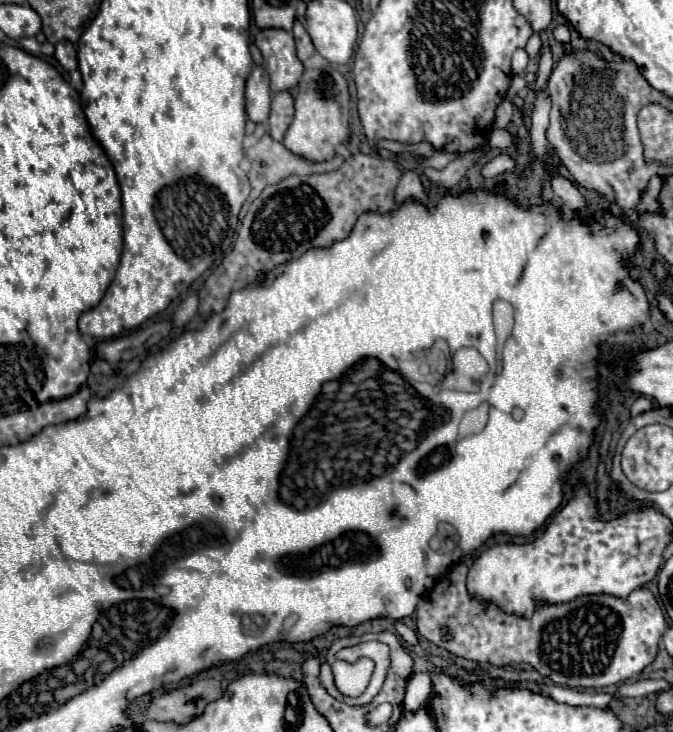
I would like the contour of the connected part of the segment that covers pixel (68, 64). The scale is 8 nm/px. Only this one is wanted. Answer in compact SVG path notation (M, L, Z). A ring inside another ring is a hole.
M61 41L55 45L55 59L61 63L65 71L75 71L77 69L77 53L71 41Z

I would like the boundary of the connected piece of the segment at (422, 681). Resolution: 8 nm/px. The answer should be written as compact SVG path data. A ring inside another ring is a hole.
M415 673L409 679L409 685L406 686L403 709L407 713L415 713L415 711L427 707L431 697L433 697L433 681L431 681L431 677L427 673Z

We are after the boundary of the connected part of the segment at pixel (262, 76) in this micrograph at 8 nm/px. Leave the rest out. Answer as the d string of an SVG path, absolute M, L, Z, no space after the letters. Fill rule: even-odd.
M253 67L247 89L245 89L245 111L247 117L255 123L265 123L269 117L271 91L269 91L269 75L263 67Z

